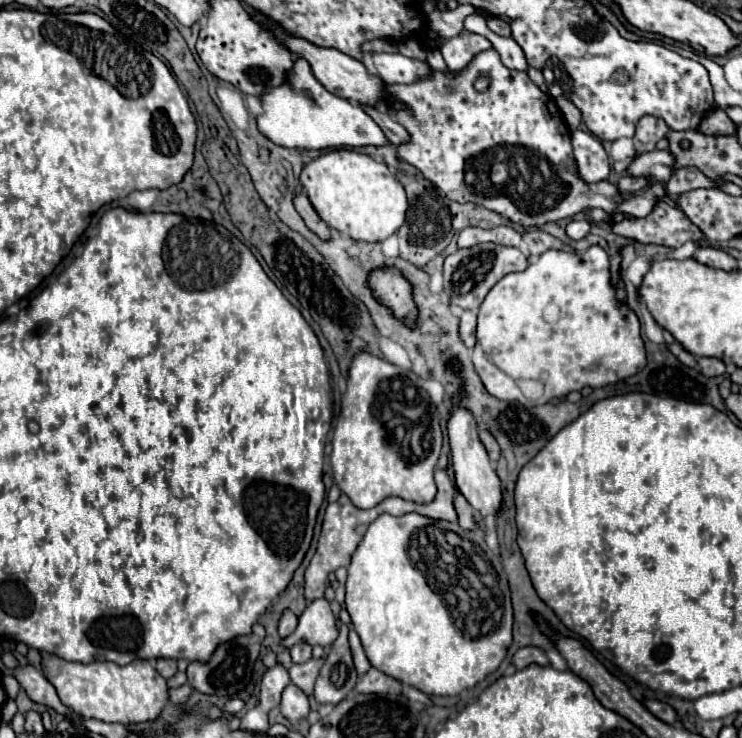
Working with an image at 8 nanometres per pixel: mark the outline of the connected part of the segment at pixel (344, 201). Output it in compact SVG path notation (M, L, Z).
M341 148L323 153L303 167L299 181L317 215L331 229L349 235L355 241L383 241L405 221L407 197L401 183L385 163L377 163L373 157L354 149Z

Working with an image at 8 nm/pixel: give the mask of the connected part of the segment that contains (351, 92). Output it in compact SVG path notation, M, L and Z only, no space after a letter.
M257 11L257 13L253 15L253 21L255 21L257 25L261 25L265 31L271 31L271 33L279 39L279 43L281 43L287 51L291 51L295 57L305 59L305 61L311 65L311 71L313 71L315 79L317 79L325 89L329 89L331 93L337 93L339 97L345 97L345 99L355 101L355 103L369 103L369 105L375 105L375 107L385 105L385 101L383 101L385 91L383 91L381 79L369 77L361 61L357 61L357 59L353 59L353 57L349 57L349 55L345 55L345 53L341 53L341 51L337 51L337 49L317 47L317 45L309 43L307 39L297 37L297 35L285 31L277 21L273 21L271 17L263 15L261 11Z

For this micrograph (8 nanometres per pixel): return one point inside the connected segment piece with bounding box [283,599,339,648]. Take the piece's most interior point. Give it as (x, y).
(316, 626)

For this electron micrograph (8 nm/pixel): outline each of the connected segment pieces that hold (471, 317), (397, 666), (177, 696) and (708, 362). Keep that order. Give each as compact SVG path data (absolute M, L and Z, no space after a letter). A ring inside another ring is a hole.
M463 311L461 319L459 319L459 335L461 335L461 341L465 343L465 347L475 345L475 323L477 323L477 315L473 311Z
M409 513L409 515L403 515L403 517L381 515L369 525L363 541L359 543L357 551L353 553L353 559L351 559L351 565L349 565L347 573L349 573L347 583L345 583L347 611L351 615L351 621L353 621L353 627L355 627L357 635L361 637L367 659L381 673L385 673L385 675L389 675L389 677L393 677L393 679L397 679L405 685L411 685L411 687L415 687L415 689L419 689L427 695L459 695L461 691L471 689L473 685L483 681L489 673L493 673L501 665L501 661L507 653L507 647L511 645L511 639L513 639L511 637L513 635L511 633L511 627L513 627L511 595L509 595L507 575L503 571L503 563L501 563L499 553L489 551L487 543L481 539L481 535L477 531L467 531L467 529L461 529L457 523L435 521L435 519L429 519L429 517L421 517L417 513Z
M188 684L177 689L169 689L169 700L172 704L182 705L189 699L191 692L192 689Z
M703 357L697 361L699 367L701 367L701 373L705 377L721 377L725 375L725 363L719 361L719 359L709 359L709 357Z

